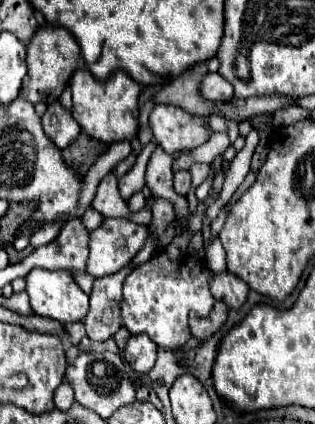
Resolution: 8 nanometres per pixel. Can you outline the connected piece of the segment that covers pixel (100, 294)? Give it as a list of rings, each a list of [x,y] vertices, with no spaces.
[[[131,265],[123,267],[121,271],[95,279],[91,297],[91,309],[85,317],[85,331],[89,339],[109,339],[121,327],[119,315],[119,301],[121,301],[121,287],[125,277],[131,273]]]

